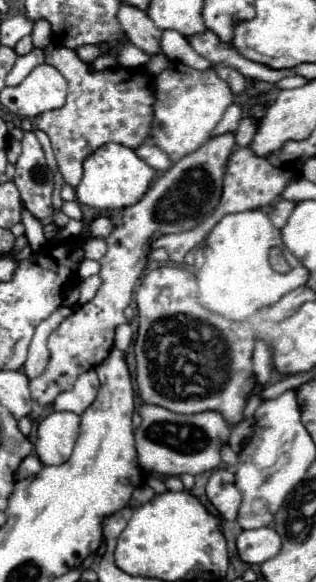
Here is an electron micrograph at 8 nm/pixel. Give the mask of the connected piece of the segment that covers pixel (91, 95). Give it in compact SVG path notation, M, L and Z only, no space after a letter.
M60 44L44 48L46 62L52 64L68 82L66 104L58 110L38 114L34 118L36 128L48 134L58 168L70 186L78 186L82 180L82 162L100 146L108 142L138 148L146 142L152 126L154 112L154 88L150 74L144 68L114 68L114 70L92 70L86 66L74 50Z

